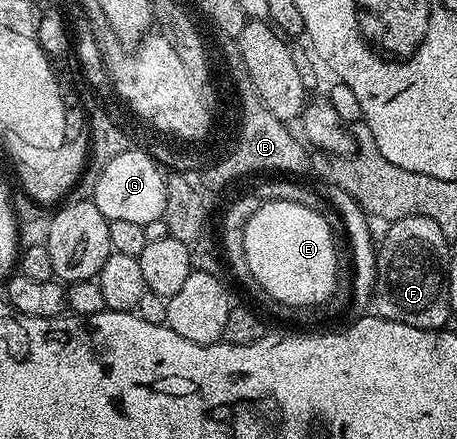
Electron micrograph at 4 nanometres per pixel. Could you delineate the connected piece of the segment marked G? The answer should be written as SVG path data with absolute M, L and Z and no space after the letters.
M138 146L130 147L124 154L116 154L98 173L94 187L94 205L107 220L147 224L161 220L166 215L166 176L154 165L154 160Z

